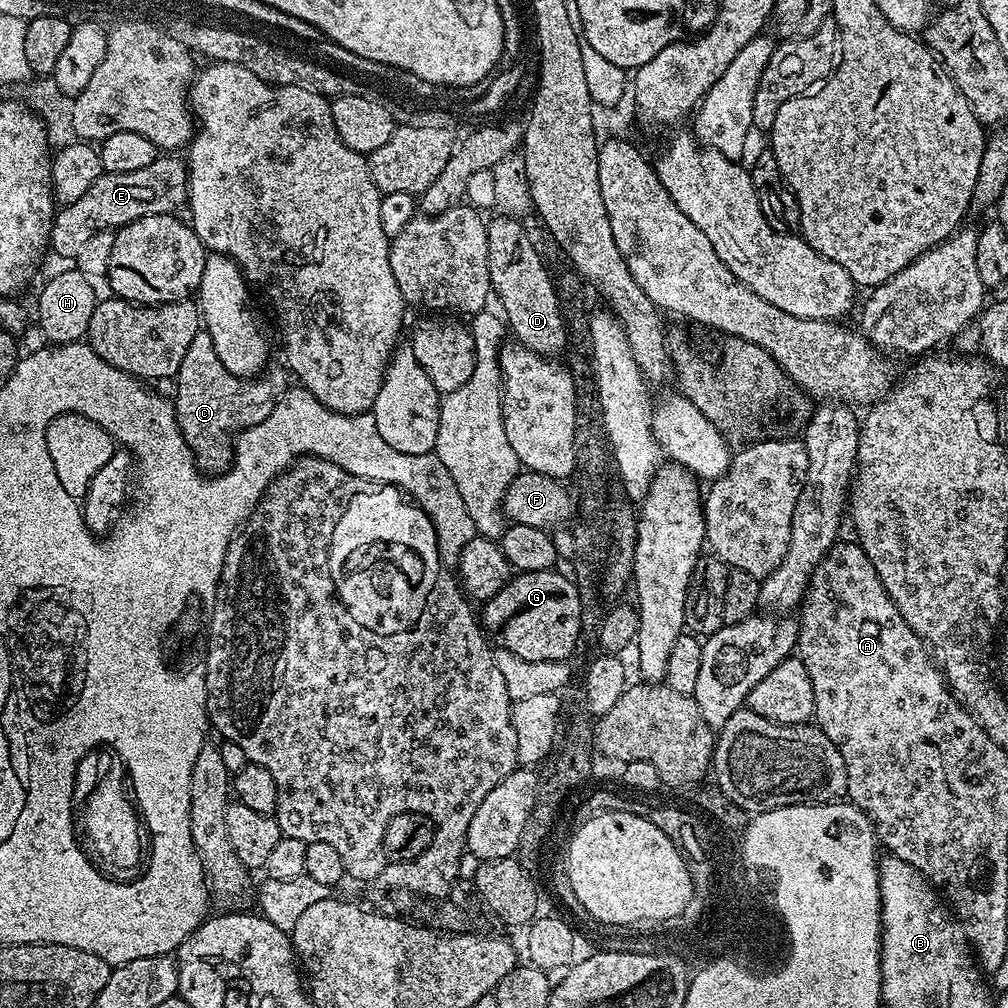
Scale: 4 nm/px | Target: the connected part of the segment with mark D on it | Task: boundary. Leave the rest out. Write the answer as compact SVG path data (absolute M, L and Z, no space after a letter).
M493 215L487 221L487 265L490 271L490 280L493 293L499 298L502 308L501 311L505 317L507 327L511 335L525 348L531 352L538 353L540 356L549 358L560 355L567 349L566 323L562 316L562 309L555 291L554 279L551 271L548 272L537 248L534 246L529 234L520 224L519 219L510 216Z

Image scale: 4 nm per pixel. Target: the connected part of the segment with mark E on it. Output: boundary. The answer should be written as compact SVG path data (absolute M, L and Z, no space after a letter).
M176 154L157 155L150 166L133 170L131 174L110 174L104 172L78 198L78 202L63 205L52 218L51 251L75 257L89 238L99 232L111 232L138 218L167 216L185 207L188 198L188 169L185 161Z

